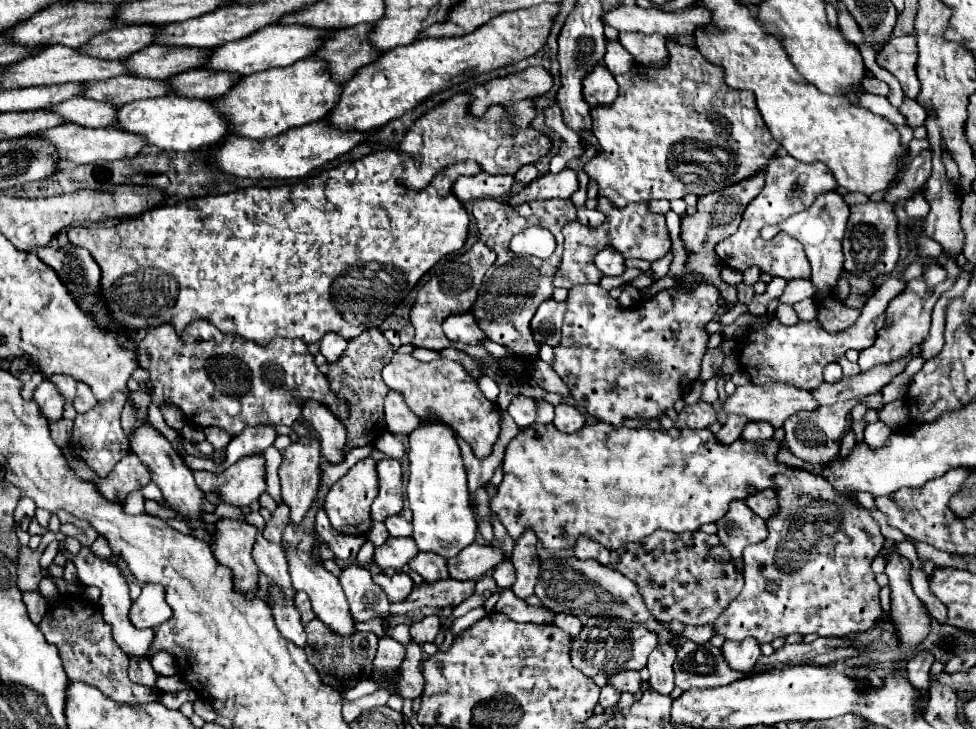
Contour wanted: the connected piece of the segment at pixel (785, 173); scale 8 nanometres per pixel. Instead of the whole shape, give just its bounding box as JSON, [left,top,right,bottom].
[716,154,838,280]

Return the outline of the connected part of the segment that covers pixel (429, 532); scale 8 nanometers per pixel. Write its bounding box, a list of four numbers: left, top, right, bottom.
[408,424,476,558]

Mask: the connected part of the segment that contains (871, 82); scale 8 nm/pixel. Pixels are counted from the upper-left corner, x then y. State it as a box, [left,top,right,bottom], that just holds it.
[862,76,890,96]

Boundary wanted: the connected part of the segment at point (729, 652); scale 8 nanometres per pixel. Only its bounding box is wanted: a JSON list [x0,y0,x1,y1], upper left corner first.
[722,638,760,672]

